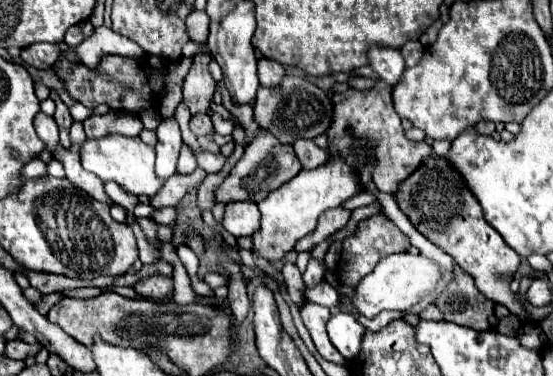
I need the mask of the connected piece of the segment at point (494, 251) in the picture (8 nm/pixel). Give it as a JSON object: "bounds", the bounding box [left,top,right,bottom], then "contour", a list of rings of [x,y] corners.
{"bounds":[395,155,529,323],"contour":[[[437,155],[427,159],[427,165],[421,165],[411,177],[407,177],[395,199],[405,215],[409,215],[411,223],[437,247],[449,253],[459,267],[463,267],[473,279],[475,287],[493,303],[505,305],[513,315],[521,319],[521,323],[529,321],[529,313],[517,293],[511,291],[513,275],[519,267],[521,257],[503,241],[503,237],[485,221],[479,201],[467,191],[461,175]]]}

